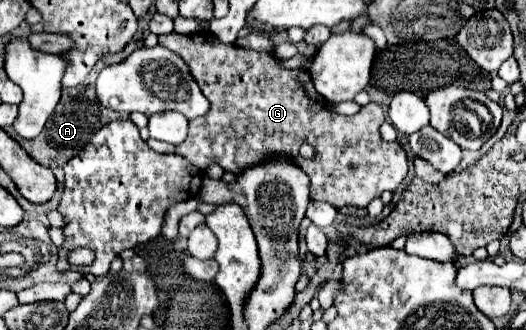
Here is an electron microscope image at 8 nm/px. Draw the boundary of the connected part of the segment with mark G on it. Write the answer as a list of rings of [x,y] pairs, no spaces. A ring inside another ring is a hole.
[[[201,32],[193,36],[181,36],[181,34],[167,34],[161,36],[159,42],[173,52],[177,52],[187,66],[191,68],[191,74],[195,76],[201,92],[211,102],[211,110],[189,122],[189,136],[183,144],[175,148],[177,154],[181,154],[185,160],[189,160],[193,166],[205,170],[209,164],[217,162],[223,170],[241,174],[247,166],[261,162],[267,156],[287,154],[311,180],[311,200],[323,200],[329,202],[335,208],[341,206],[367,206],[373,198],[379,198],[385,190],[395,190],[403,178],[407,176],[407,152],[403,146],[395,142],[385,142],[379,134],[379,126],[383,124],[383,110],[379,104],[369,102],[353,116],[341,116],[333,110],[327,110],[327,102],[321,94],[317,94],[311,76],[307,70],[289,70],[283,68],[269,52],[255,52],[239,46],[223,44],[217,36],[211,32]],[[307,142],[317,150],[315,160],[305,160],[299,156],[299,146]]]

